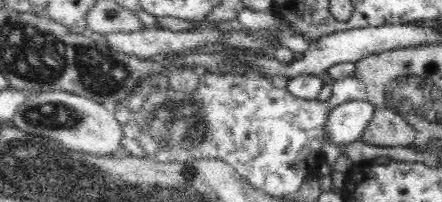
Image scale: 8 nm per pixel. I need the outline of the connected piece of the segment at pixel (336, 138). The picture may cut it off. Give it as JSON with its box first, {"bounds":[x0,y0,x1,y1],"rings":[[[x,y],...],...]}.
{"bounds":[323,99,376,147],"rings":[[[367,99],[337,105],[329,111],[323,125],[325,141],[339,147],[358,142],[375,111],[376,106]]]}

